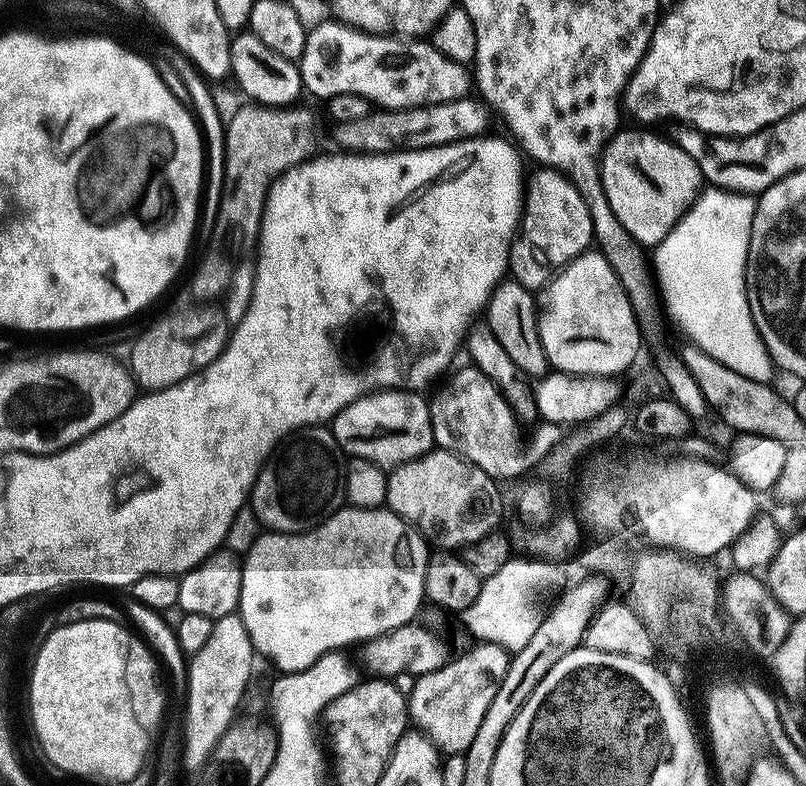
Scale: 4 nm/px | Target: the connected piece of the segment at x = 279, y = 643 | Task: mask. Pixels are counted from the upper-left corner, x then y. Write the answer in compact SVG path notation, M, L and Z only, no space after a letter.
M351 506L341 507L340 511L332 513L325 519L324 523L315 525L307 532L274 532L265 531L259 535L248 552L243 557L240 570L240 606L238 615L244 620L246 630L252 639L253 649L260 652L268 660L273 660L280 667L279 671L284 674L301 672L317 663L327 652L342 650L346 644L356 644L374 640L378 636L385 636L388 632L395 631L396 628L403 627L404 624L411 624L417 619L416 611L420 608L420 603L425 603L424 594L424 573L420 571L417 564L399 564L396 559L400 556L400 547L404 544L404 535L410 532L409 525L405 524L402 517L394 514L387 507L383 508L353 508Z

